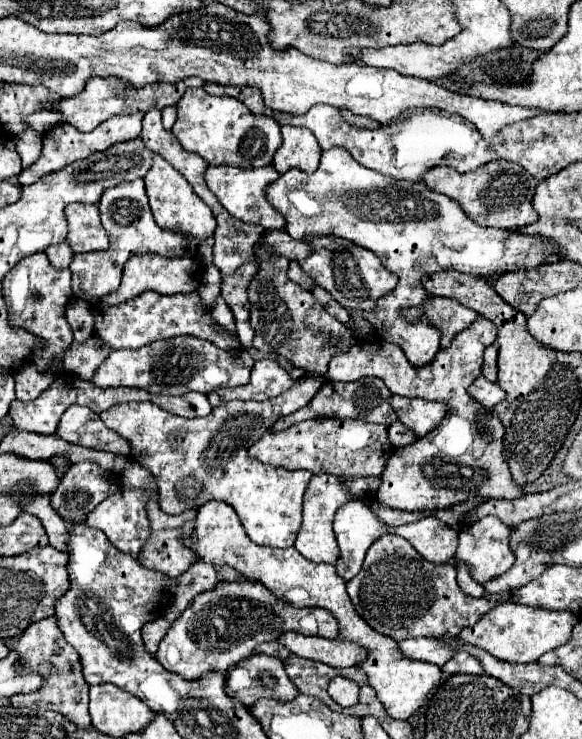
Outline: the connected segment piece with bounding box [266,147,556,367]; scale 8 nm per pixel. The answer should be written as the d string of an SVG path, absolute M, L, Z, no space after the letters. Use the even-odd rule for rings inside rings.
M340 147L322 153L316 173L290 169L266 189L266 199L274 203L286 219L286 233L292 239L304 237L342 237L364 249L374 251L382 265L398 277L394 291L378 299L372 311L352 311L352 317L364 317L372 323L378 337L396 343L406 353L408 361L422 367L434 359L440 349L440 333L426 319L408 323L402 319L406 307L418 307L430 295L422 287L422 275L438 271L464 271L476 277L504 271L534 269L556 259L556 247L546 239L482 227L474 223L456 201L434 193L424 183L396 181L378 171L362 167L354 157Z

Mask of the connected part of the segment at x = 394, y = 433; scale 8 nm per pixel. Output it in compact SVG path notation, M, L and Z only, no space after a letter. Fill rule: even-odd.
M394 423L394 425L390 425L388 427L388 435L390 435L390 443L394 445L394 447L404 447L404 445L410 445L410 443L414 443L418 437L406 427L406 425L402 425L402 423Z

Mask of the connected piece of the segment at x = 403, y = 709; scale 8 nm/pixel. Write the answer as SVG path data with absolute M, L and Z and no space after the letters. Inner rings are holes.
M208 501L196 513L198 515L194 523L194 533L184 539L184 545L190 547L200 561L234 567L240 575L246 575L248 579L262 583L278 599L288 601L292 607L322 607L328 613L332 613L340 627L336 639L352 641L368 653L358 667L366 673L370 687L376 691L380 703L384 705L392 719L406 721L424 703L426 695L440 683L440 669L436 665L406 659L402 651L398 651L398 645L392 637L386 637L374 631L370 625L366 625L366 621L356 613L346 593L346 581L336 573L332 565L312 563L304 559L294 547L276 549L252 543L236 511L224 501Z

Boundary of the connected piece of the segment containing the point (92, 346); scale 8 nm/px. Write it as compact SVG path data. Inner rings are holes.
M94 335L84 343L74 341L66 351L64 371L84 381L90 381L94 377L94 371L98 371L98 367L104 363L108 353L110 353L108 345Z

